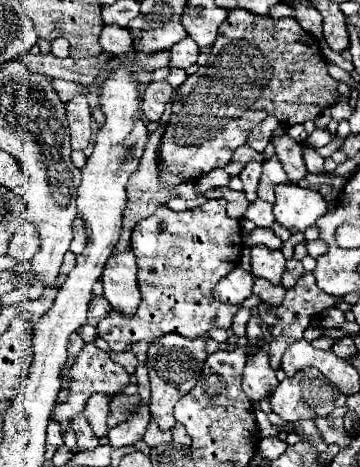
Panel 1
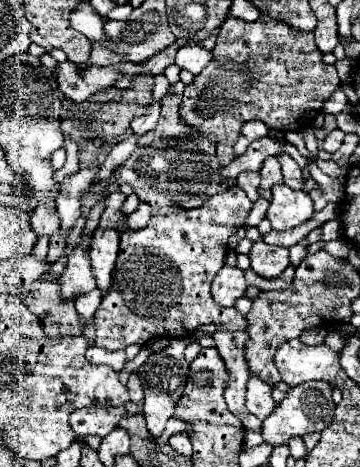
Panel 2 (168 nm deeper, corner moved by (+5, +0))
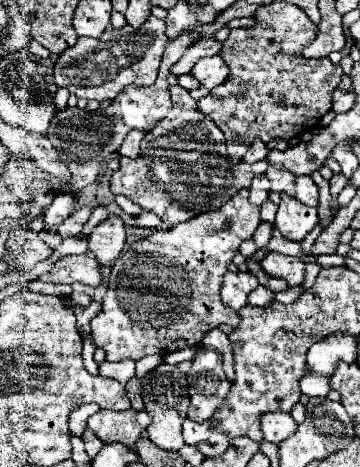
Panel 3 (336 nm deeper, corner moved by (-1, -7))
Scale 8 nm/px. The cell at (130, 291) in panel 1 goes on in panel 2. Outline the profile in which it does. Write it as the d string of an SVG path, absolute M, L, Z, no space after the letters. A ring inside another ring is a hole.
M96 228L90 244L90 262L94 268L94 278L102 292L110 290L112 272L116 264L116 256L120 250L120 234L114 228Z

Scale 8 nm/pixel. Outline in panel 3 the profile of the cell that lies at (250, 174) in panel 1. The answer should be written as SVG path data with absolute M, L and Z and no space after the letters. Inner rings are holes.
M256 175L252 179L252 185L250 185L250 203L260 207L268 199L268 191L270 191L268 177L266 175Z

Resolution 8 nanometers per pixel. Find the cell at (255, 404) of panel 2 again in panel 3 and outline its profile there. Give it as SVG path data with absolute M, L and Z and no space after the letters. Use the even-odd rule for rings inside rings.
M270 411L270 413L260 415L260 427L262 427L264 439L278 445L288 435L292 435L298 425L296 425L296 421L292 419L290 413L286 413L286 411Z

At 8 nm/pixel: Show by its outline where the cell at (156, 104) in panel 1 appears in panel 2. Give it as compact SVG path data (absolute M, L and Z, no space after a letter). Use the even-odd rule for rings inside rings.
M154 102L154 104L148 108L148 114L146 114L146 116L136 118L136 120L130 124L130 130L132 130L136 136L142 136L144 132L150 132L150 130L156 126L158 116L160 116L160 104Z

